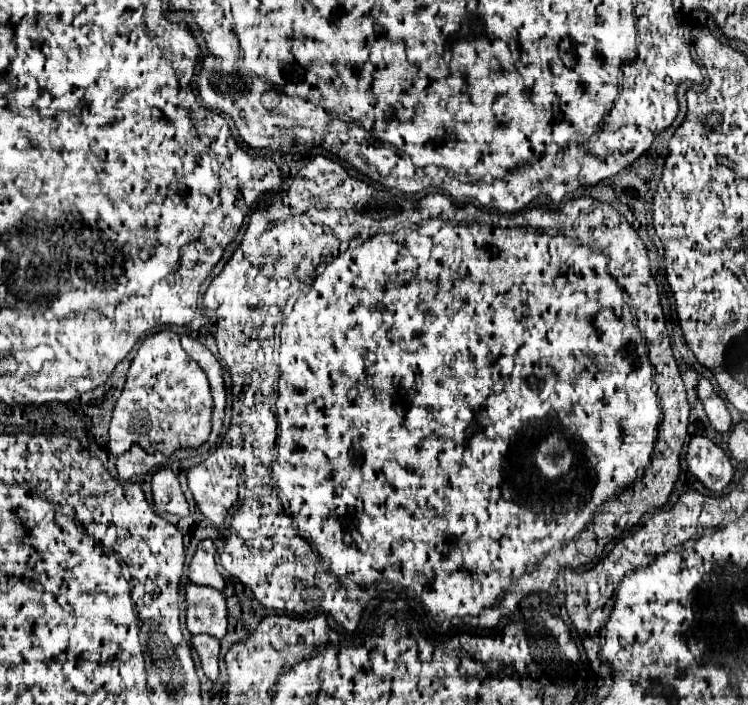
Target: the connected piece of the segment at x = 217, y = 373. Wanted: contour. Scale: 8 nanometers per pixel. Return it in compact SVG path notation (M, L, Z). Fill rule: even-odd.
M186 332L180 334L182 336L182 348L200 364L200 368L206 372L208 380L210 380L210 390L212 390L212 398L214 398L214 418L212 418L212 432L208 438L208 444L214 446L218 432L222 428L222 420L224 420L224 406L226 406L226 390L224 390L224 378L222 378L222 366L216 360L216 356L198 340L190 338Z

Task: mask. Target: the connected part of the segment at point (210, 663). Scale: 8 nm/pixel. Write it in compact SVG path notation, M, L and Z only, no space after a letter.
M200 634L200 636L192 636L192 644L198 652L202 670L210 680L216 682L220 673L220 642L216 638L210 638L208 634Z

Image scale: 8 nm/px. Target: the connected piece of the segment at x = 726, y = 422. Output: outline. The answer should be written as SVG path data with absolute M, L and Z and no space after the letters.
M700 380L698 384L698 394L700 394L700 400L704 404L704 410L708 414L708 420L712 424L712 428L716 432L728 432L732 422L730 422L730 414L726 410L726 404L724 400L718 396L718 392L712 388L712 384L708 380Z

